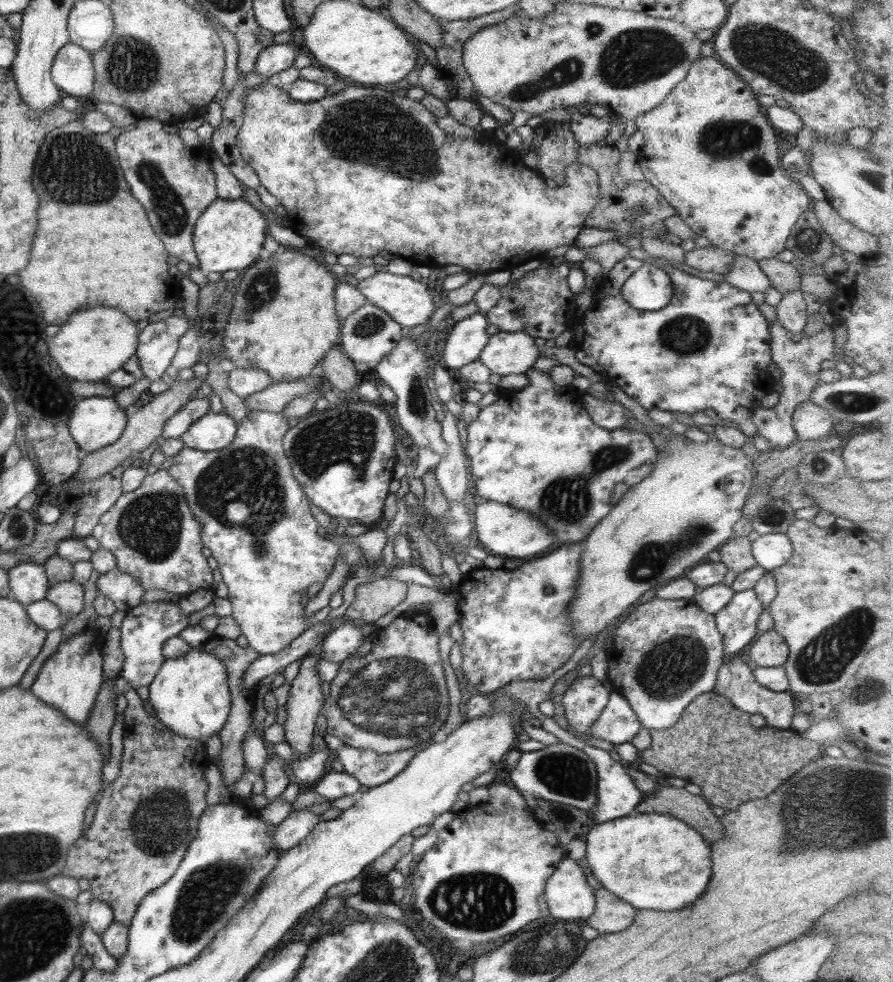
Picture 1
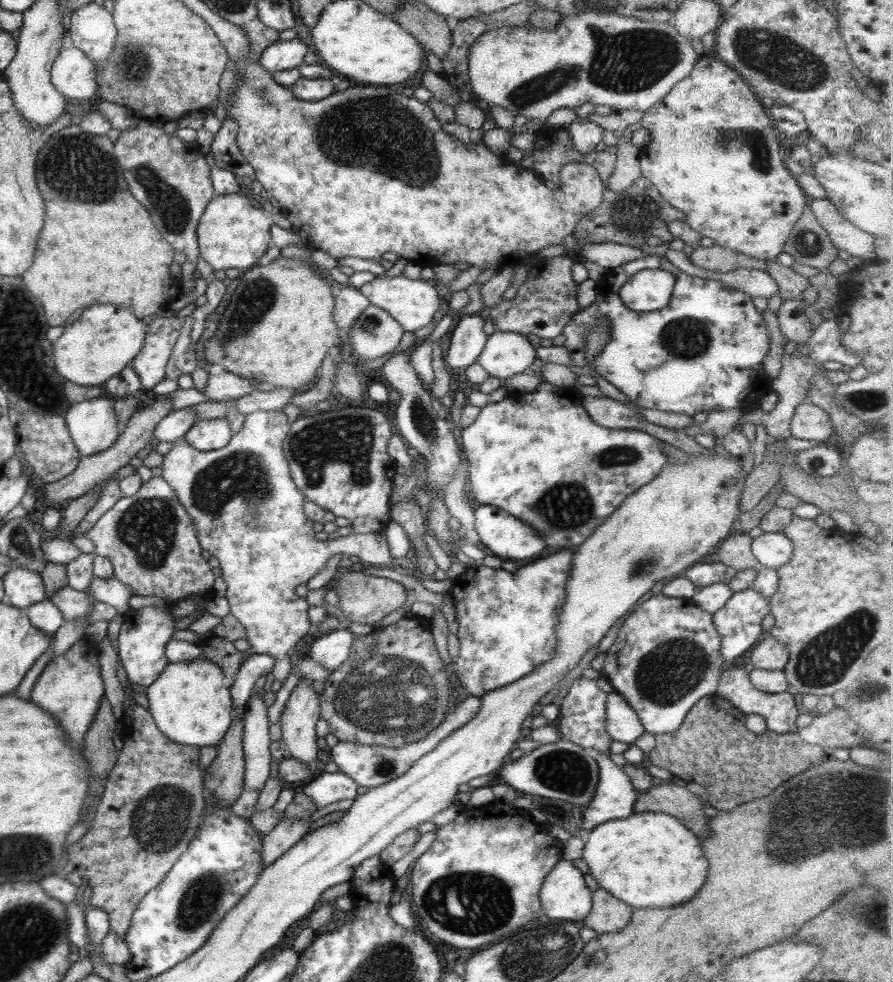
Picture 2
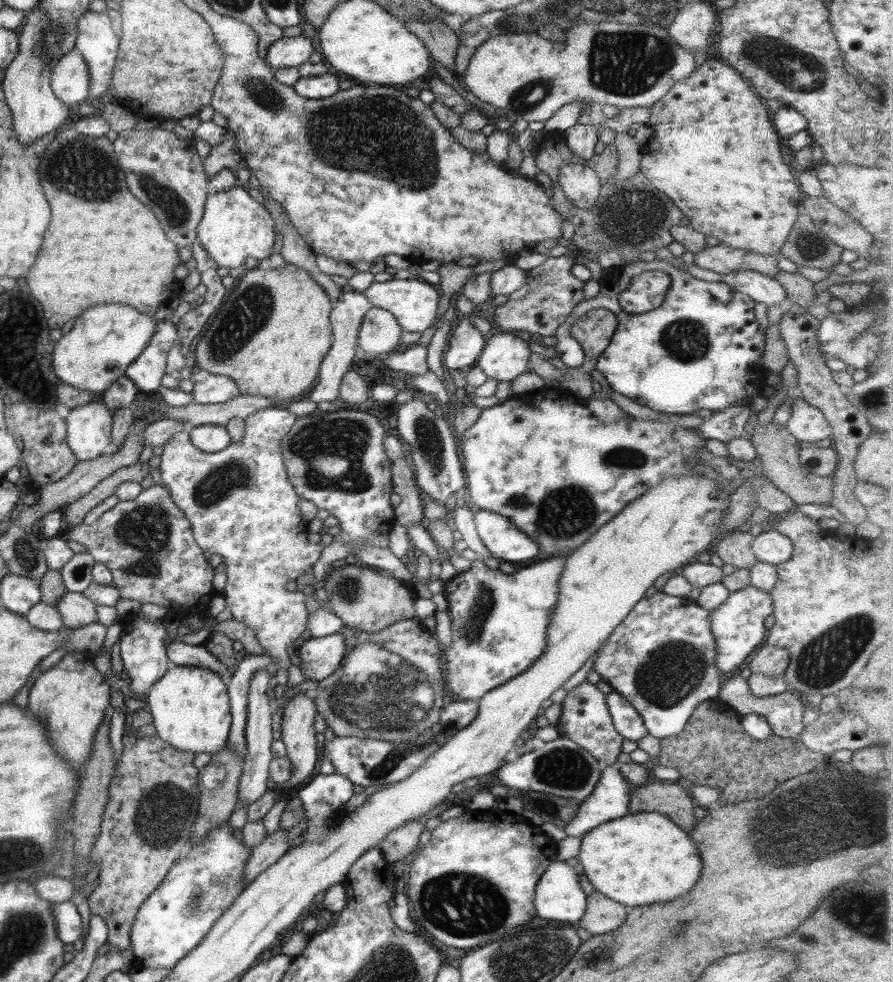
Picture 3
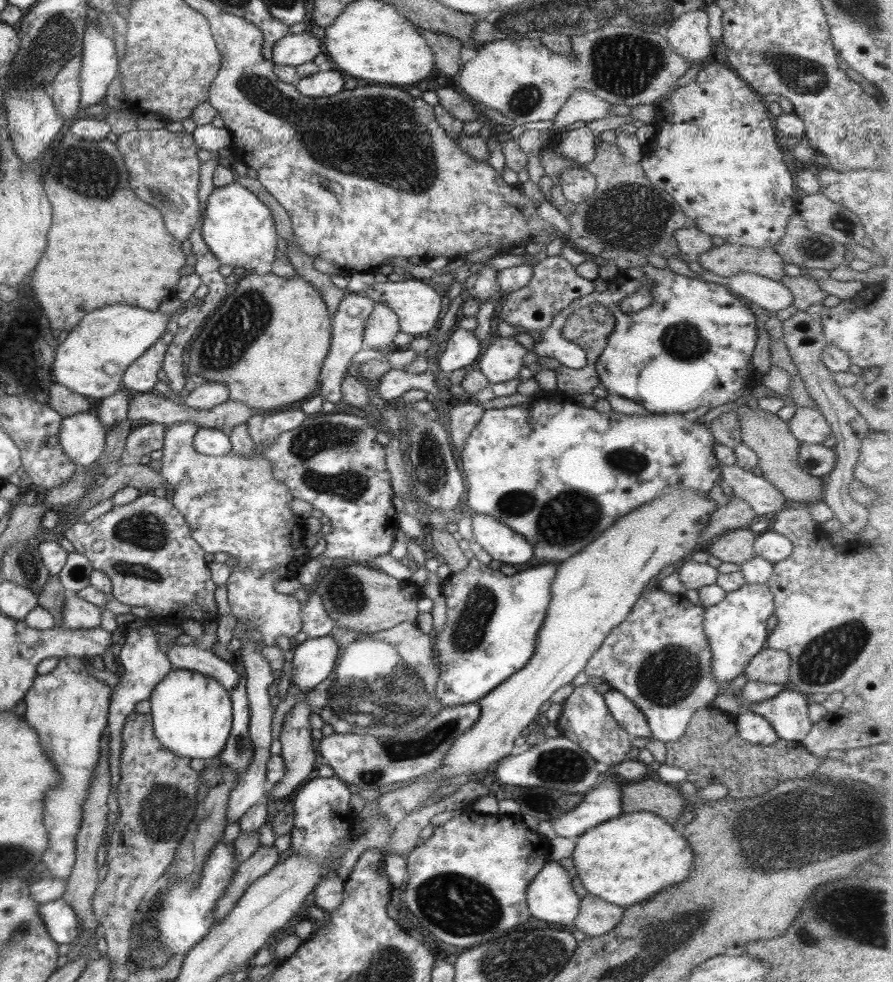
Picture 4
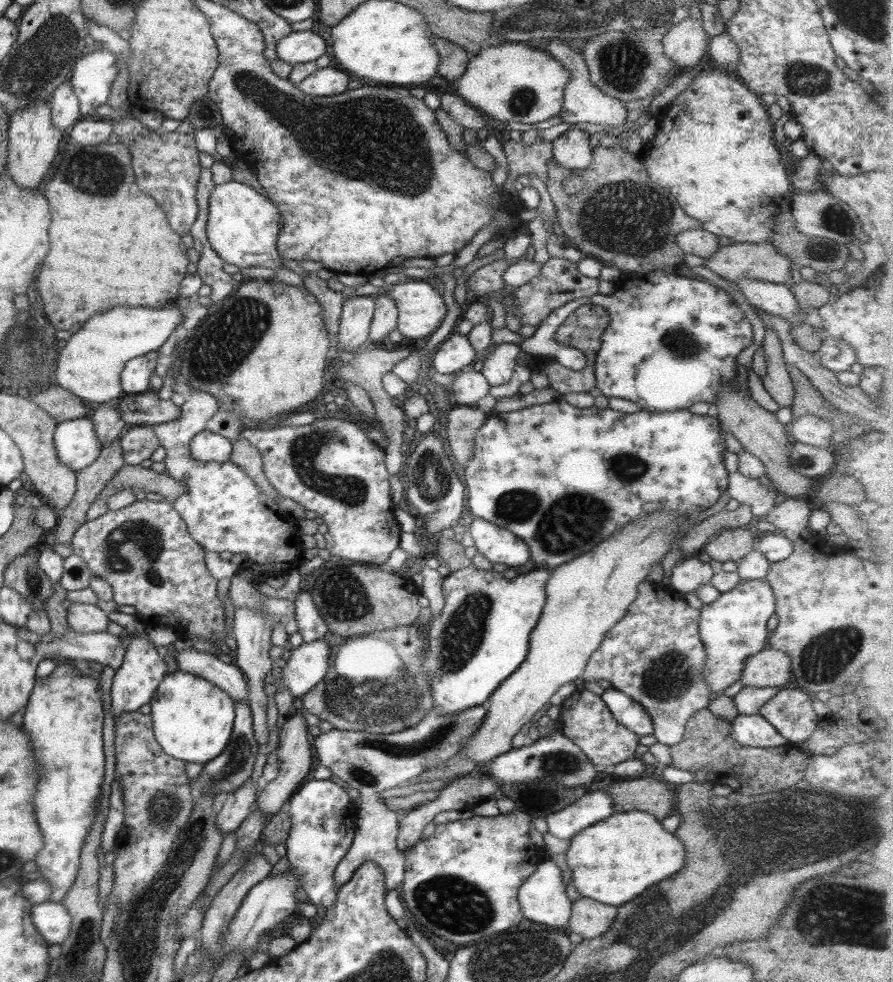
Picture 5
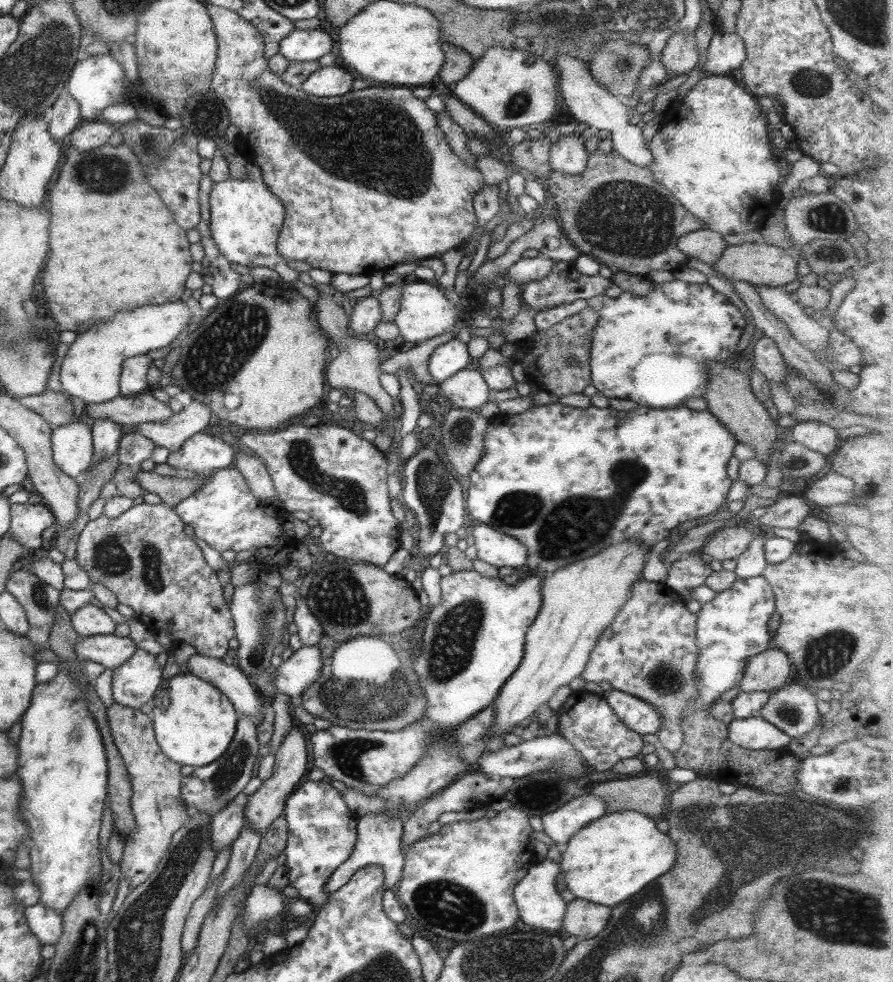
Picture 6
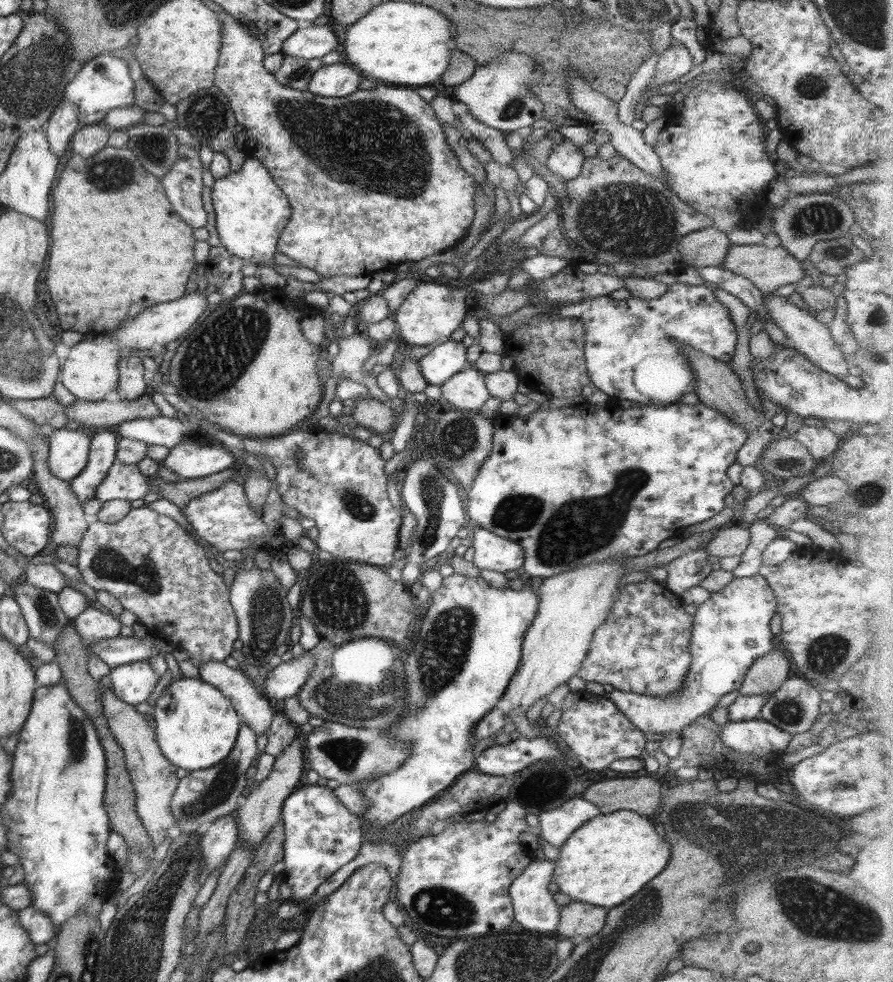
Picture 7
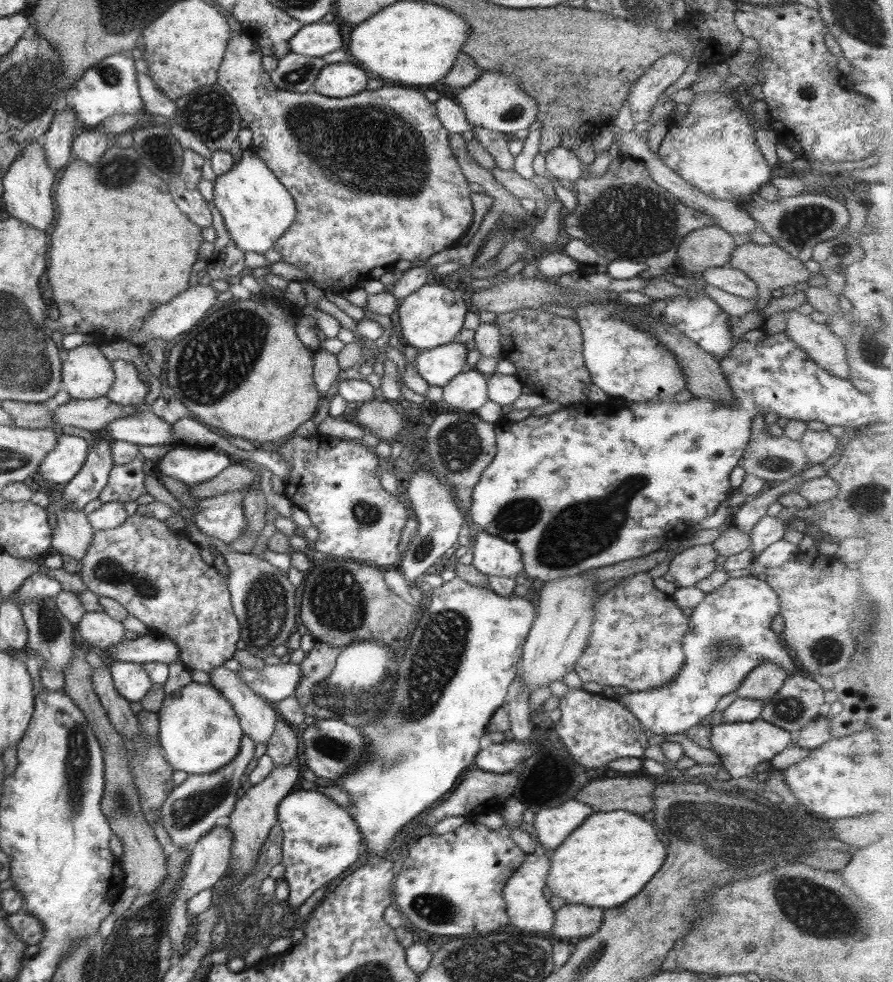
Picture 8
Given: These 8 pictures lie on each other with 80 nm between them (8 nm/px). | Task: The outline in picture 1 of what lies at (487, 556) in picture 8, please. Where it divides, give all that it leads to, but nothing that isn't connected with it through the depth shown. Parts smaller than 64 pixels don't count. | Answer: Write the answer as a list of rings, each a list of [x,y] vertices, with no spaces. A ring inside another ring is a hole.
[[[474,500],[471,511],[477,540],[491,555],[501,558],[533,557],[553,544],[553,530],[539,522],[537,516],[531,516],[521,509],[494,500]]]

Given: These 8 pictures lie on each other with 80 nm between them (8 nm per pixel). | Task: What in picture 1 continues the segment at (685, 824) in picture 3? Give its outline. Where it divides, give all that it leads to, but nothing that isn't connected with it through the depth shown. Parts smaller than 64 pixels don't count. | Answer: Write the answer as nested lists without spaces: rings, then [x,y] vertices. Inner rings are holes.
[[[663,783],[654,792],[643,793],[642,801],[634,808],[639,814],[647,812],[669,815],[697,831],[708,843],[724,837],[720,817],[711,813],[709,804],[700,795],[692,795],[684,787],[675,788]]]

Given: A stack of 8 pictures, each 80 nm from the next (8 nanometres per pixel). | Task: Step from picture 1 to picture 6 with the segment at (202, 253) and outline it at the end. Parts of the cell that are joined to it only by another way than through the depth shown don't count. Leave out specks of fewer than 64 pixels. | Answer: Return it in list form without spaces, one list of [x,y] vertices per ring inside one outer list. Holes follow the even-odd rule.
[[[246,163],[246,176],[229,178],[213,183],[209,193],[210,236],[217,250],[231,264],[239,266],[263,266],[276,272],[285,287],[295,289],[291,284],[297,280],[298,272],[287,267],[286,260],[276,251],[276,240],[283,220],[283,207],[269,192],[260,177],[260,170],[254,164]]]

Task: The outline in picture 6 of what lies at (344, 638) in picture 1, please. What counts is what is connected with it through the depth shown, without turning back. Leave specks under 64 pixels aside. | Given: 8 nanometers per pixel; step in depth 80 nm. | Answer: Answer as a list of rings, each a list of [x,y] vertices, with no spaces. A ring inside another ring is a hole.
[[[301,645],[273,672],[274,692],[281,692],[292,701],[297,701],[300,694],[319,677],[322,669],[321,659],[318,645]]]

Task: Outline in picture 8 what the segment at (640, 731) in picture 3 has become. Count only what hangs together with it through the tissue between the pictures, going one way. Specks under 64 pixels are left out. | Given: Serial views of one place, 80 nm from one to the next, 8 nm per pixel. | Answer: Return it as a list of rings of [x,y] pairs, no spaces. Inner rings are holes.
[[[754,574],[746,577],[731,576],[713,592],[707,593],[703,600],[692,608],[688,617],[688,631],[681,639],[684,663],[669,684],[659,689],[649,689],[643,692],[632,692],[618,696],[621,703],[642,726],[653,734],[681,734],[689,727],[706,721],[713,712],[717,700],[729,692],[739,689],[742,680],[748,672],[765,661],[774,662],[788,676],[799,671],[797,664],[791,658],[791,653],[781,642],[781,636],[773,633],[769,623],[778,614],[779,601],[772,588]]]

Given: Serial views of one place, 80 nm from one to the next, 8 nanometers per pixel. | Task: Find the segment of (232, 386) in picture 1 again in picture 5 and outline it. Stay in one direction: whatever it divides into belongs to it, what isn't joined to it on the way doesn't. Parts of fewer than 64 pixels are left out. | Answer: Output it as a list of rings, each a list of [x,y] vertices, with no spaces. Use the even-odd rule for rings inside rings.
[[[193,391],[191,396],[187,398],[187,402],[183,402],[180,406],[181,415],[164,424],[157,424],[151,427],[155,438],[159,440],[159,446],[165,451],[165,459],[162,461],[165,465],[164,474],[169,478],[181,483],[186,489],[175,500],[172,500],[172,507],[178,512],[181,520],[186,524],[186,532],[189,537],[203,548],[204,552],[229,552],[231,554],[245,554],[246,560],[243,562],[244,574],[247,578],[241,578],[240,574],[235,572],[230,577],[230,585],[228,587],[228,597],[234,608],[243,608],[256,610],[261,614],[266,614],[272,624],[283,626],[283,630],[288,635],[297,632],[295,622],[295,607],[291,600],[281,598],[269,598],[257,591],[257,586],[263,583],[268,576],[281,577],[290,570],[296,570],[302,560],[301,551],[304,550],[299,534],[296,519],[285,514],[277,507],[277,498],[271,498],[264,495],[259,487],[253,484],[253,480],[249,476],[245,476],[245,472],[233,464],[230,460],[223,464],[216,462],[195,462],[189,454],[189,442],[193,436],[196,436],[205,428],[205,422],[218,410],[219,402],[215,396],[211,396],[208,392]]]

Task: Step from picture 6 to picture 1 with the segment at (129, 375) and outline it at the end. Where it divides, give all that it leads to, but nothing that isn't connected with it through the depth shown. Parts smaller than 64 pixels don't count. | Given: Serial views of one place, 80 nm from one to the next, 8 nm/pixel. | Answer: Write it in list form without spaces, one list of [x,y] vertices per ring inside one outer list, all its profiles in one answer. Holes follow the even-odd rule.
[[[171,315],[157,322],[148,323],[137,335],[134,355],[143,377],[160,380],[178,349],[178,340],[188,329],[186,317]]]

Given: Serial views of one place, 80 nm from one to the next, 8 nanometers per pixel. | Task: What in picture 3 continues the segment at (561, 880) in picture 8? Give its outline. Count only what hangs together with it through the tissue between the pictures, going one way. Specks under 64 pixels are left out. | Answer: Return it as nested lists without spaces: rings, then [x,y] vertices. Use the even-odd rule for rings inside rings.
[[[656,812],[628,813],[625,818],[608,820],[593,828],[580,844],[579,856],[576,858],[583,866],[587,880],[593,888],[607,898],[623,904],[623,906],[649,906],[655,902],[667,902],[687,894],[695,882],[699,880],[701,860],[695,843],[685,834],[684,830],[677,828],[669,817]]]

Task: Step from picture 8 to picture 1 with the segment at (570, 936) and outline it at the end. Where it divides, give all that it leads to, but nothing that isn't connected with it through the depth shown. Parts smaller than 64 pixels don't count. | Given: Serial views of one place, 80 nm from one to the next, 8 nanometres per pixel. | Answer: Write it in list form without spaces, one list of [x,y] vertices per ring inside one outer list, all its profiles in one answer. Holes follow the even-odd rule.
[[[603,888],[594,892],[595,907],[593,915],[586,919],[586,925],[595,928],[599,934],[615,933],[629,928],[635,916],[635,908],[617,900],[617,896],[605,892]]]

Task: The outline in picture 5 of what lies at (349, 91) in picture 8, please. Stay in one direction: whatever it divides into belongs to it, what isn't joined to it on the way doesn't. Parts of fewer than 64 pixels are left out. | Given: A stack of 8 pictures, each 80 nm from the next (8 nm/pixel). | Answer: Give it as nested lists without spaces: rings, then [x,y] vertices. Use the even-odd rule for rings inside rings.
[[[327,67],[315,70],[295,85],[307,95],[333,96],[333,94],[341,94],[345,90],[345,84],[347,84],[347,76],[343,72]]]

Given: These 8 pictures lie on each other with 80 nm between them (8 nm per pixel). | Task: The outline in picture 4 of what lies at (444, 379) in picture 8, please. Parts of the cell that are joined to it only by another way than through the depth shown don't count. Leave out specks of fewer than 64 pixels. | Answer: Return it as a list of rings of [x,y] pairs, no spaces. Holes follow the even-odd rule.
[[[459,328],[450,336],[446,341],[445,350],[436,359],[436,372],[443,375],[475,363],[481,350],[480,342],[473,331]]]

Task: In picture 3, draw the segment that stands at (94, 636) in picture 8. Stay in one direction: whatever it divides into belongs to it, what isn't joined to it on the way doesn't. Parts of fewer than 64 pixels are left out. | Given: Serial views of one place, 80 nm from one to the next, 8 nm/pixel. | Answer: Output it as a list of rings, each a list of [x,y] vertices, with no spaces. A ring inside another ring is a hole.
[[[66,590],[54,606],[59,611],[63,627],[76,629],[94,622],[96,604],[83,593]]]

